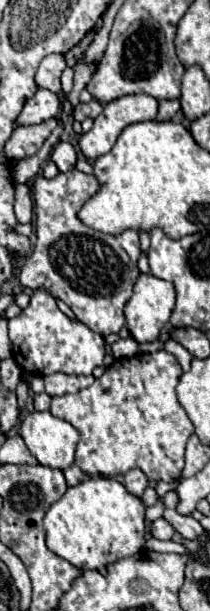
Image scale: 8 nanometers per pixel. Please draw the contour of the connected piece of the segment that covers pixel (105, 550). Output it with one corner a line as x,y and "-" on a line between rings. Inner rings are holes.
87,477
83,483
69,487
67,493
51,505
45,515
45,533
47,533
47,547
57,553
59,557
67,559
81,571
87,569
105,569
107,565
131,557
145,549
145,505
139,497
131,495
117,479
113,477

